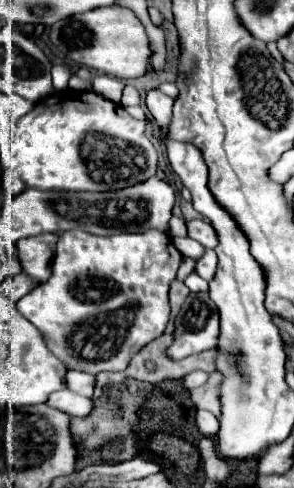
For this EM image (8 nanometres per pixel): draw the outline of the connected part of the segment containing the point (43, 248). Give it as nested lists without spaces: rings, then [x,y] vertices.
[[[41,234],[33,238],[23,238],[19,242],[19,260],[23,272],[45,282],[51,276],[51,260],[53,260],[53,244],[57,242],[57,234]]]

